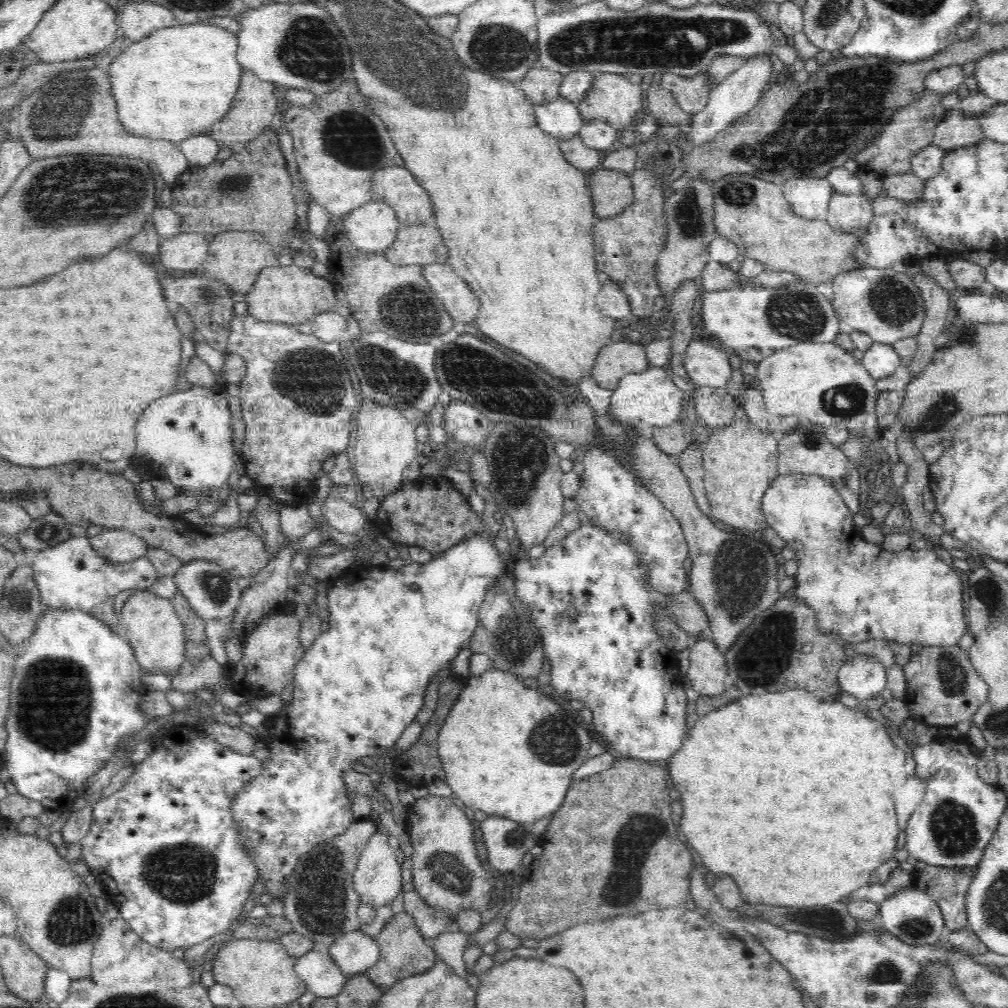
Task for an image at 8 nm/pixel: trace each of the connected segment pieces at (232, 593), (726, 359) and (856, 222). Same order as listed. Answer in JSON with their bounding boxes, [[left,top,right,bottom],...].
[[173,560,242,620],[684,340,732,387],[824,190,874,233]]

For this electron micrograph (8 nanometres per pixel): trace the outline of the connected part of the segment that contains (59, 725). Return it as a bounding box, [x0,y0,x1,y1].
[4,610,148,810]

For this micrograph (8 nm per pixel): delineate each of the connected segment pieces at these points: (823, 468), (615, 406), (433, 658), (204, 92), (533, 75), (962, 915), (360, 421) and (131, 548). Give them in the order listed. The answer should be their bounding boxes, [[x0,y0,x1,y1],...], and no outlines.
[[777,418,860,514],[611,366,685,427],[231,488,505,901],[109,24,240,143],[514,66,565,104],[913,865,974,930],[350,397,418,501],[90,530,148,563]]

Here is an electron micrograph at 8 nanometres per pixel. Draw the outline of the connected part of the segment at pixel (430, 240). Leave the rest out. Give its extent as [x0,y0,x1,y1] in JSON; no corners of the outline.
[382,224,448,266]

